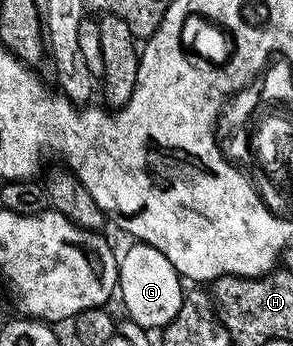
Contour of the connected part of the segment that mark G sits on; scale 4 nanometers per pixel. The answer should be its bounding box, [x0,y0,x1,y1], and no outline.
[118,242,186,330]

